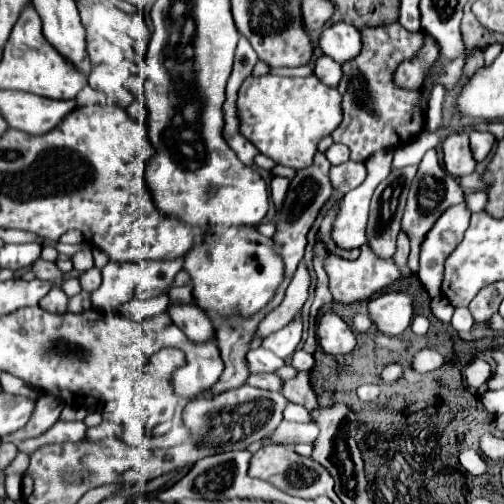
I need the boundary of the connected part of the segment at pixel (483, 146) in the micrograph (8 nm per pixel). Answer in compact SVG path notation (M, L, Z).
M469 132L469 140L471 140L471 152L477 158L477 162L481 162L495 144L495 136L489 132Z

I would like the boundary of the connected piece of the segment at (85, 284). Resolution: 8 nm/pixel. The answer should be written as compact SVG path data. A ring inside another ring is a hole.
M91 268L91 270L87 270L81 278L79 278L79 282L81 282L81 288L83 290L97 290L97 286L101 284L101 272L97 270L97 268Z

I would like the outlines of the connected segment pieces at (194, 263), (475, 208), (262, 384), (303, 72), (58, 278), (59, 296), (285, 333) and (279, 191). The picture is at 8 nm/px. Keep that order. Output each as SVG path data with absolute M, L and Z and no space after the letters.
M209 226L201 244L193 246L183 260L183 270L189 272L193 282L195 302L203 310L217 314L253 316L267 306L283 278L283 266L273 254L273 242L257 234L255 226Z
M471 194L471 200L469 200L469 196L467 196L467 198L465 198L465 204L467 204L467 208L469 208L471 212L481 212L483 206L485 206L485 200L487 200L485 194Z
M253 374L247 378L247 384L265 390L281 390L281 378L275 374Z
M301 66L301 68L273 68L271 74L279 74L279 76L309 76L311 68L309 66Z
M37 258L33 264L31 264L31 272L41 278L41 280L49 280L49 282L59 282L63 284L63 272L55 266L55 262L47 262L47 260L41 260Z
M53 288L45 298L41 298L39 306L47 312L55 312L55 314L61 314L67 310L67 296L63 294L61 288Z
M293 318L285 328L269 334L263 344L265 348L269 348L271 352L275 352L279 358L289 358L293 356L297 344L301 342L301 318Z
M273 176L273 180L271 180L271 198L273 198L273 204L275 204L277 210L279 210L281 204L283 204L283 198L285 198L285 194L287 194L287 186L289 186L289 180L287 180L287 178Z

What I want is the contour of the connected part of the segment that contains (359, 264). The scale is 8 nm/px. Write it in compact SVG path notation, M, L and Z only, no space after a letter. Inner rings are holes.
M315 236L315 248L313 248L313 256L315 258L323 258L323 268L329 276L329 290L335 302L341 304L351 304L357 300L367 300L371 294L375 294L377 290L393 284L397 278L401 278L401 270L397 268L393 258L379 258L371 246L363 246L361 248L361 256L357 260L343 260L331 252L325 250L325 244L321 242L319 236Z

